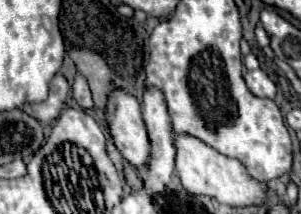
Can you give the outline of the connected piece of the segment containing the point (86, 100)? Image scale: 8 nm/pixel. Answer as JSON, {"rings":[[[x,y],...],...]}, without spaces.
{"rings":[[[77,74],[75,80],[73,80],[73,98],[77,100],[77,104],[79,104],[81,108],[85,108],[85,110],[93,108],[91,90],[89,90],[89,86],[87,86],[87,80],[85,80],[81,74]]]}

